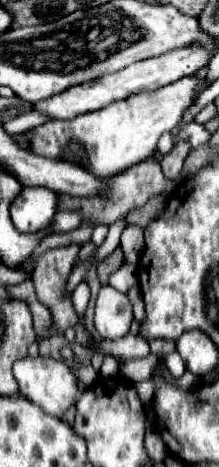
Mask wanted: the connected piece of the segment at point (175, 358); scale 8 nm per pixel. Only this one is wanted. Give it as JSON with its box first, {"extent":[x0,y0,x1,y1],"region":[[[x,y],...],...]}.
{"extent":[165,352,186,378],"region":[[[173,352],[173,354],[169,354],[169,356],[165,356],[165,364],[167,364],[167,368],[171,370],[171,374],[175,376],[175,378],[179,378],[186,371],[185,364],[182,358],[179,358],[179,354],[177,352]]]}

